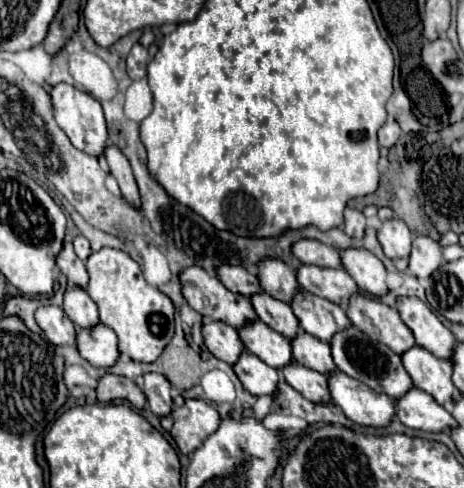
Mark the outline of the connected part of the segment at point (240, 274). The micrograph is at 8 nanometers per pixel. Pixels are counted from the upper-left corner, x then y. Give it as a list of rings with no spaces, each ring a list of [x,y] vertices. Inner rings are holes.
[[[222,264],[216,270],[216,276],[230,292],[238,292],[244,296],[252,296],[252,294],[260,292],[258,278],[252,276],[246,268],[240,268],[236,264]]]

